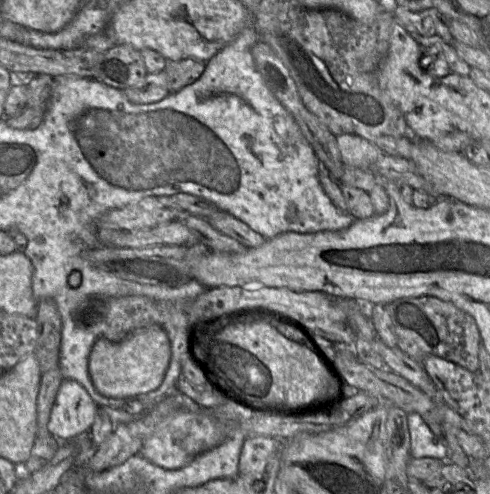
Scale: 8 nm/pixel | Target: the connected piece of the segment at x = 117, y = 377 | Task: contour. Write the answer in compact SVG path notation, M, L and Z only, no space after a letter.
M161 325L136 329L119 342L98 338L89 357L89 374L95 388L113 399L130 400L155 391L164 381L171 362L171 344Z

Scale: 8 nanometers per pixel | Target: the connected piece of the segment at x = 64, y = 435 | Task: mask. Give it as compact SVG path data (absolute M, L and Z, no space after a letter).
M63 379L51 409L48 430L61 442L90 430L99 406L78 382Z

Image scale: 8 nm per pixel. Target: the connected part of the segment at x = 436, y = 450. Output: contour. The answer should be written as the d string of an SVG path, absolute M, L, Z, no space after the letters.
M416 412L407 414L412 458L430 457L448 461L448 448L443 436L435 435Z

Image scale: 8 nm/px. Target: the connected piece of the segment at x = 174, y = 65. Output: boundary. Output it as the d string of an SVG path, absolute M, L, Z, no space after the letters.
M198 59L167 60L163 72L170 93L176 93L195 82L204 72L206 62Z

